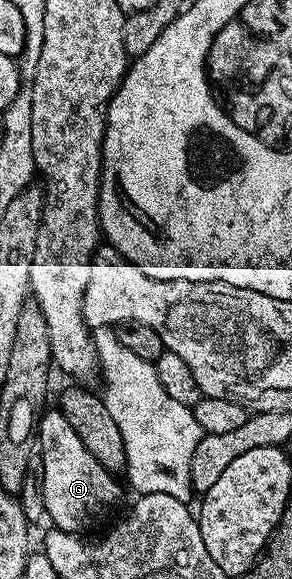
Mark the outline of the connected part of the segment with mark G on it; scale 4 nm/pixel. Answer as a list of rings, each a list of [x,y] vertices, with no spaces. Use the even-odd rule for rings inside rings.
[[[49,410],[41,417],[39,429],[39,455],[43,462],[43,498],[45,514],[52,527],[64,532],[84,533],[105,520],[117,508],[121,500],[118,477],[108,472],[97,461],[95,454],[79,442],[79,434],[71,430],[71,422],[63,418],[59,410]]]

